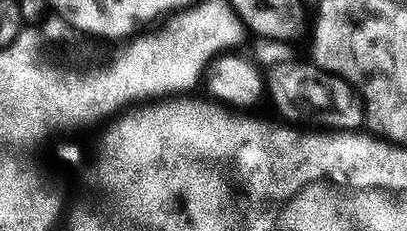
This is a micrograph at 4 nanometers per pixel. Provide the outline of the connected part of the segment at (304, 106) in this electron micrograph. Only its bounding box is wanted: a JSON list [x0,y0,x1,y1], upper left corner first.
[266,61,364,131]

